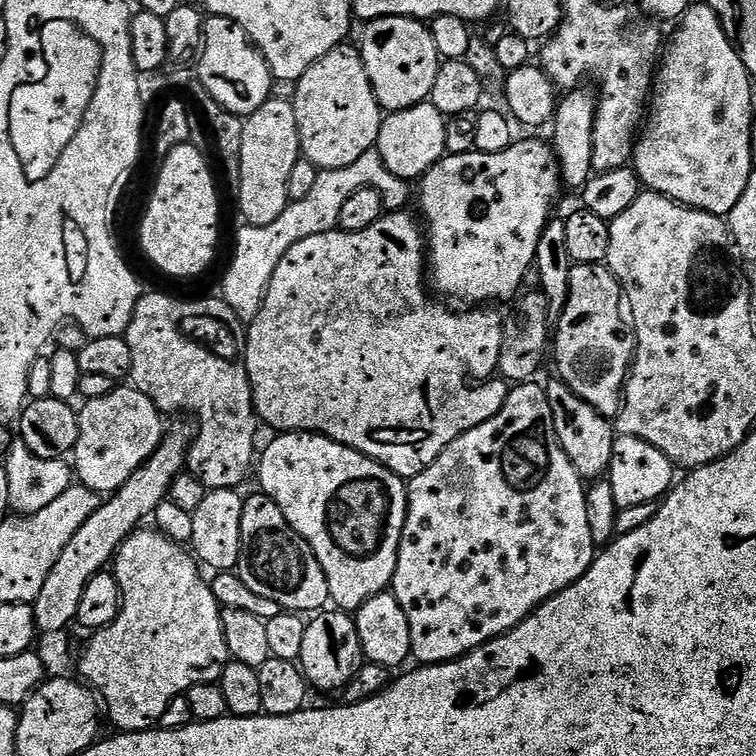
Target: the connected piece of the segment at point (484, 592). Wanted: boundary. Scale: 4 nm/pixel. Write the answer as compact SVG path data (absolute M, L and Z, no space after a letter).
M520 382L509 391L506 402L494 418L482 422L482 426L474 426L466 434L462 434L422 474L411 477L406 484L408 490L408 513L400 539L398 562L394 570L394 578L390 585L393 596L398 598L402 610L406 610L406 618L410 622L410 642L412 643L412 656L421 665L445 664L447 660L458 660L478 646L506 634L514 626L525 620L539 604L558 595L566 586L578 582L586 574L592 561L598 555L598 546L593 542L590 534L590 522L586 522L586 491L585 481L574 470L570 458L566 458L566 450L558 442L558 434L554 430L552 407L548 401L548 393L536 382Z

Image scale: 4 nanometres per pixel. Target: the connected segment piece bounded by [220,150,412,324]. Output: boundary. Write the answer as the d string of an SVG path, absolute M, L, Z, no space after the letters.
M370 151L362 154L350 166L341 168L325 168L318 174L314 181L314 187L306 198L298 198L291 201L274 218L274 222L266 226L254 226L245 223L236 236L236 246L232 256L232 264L229 266L223 280L221 299L226 301L235 312L235 316L245 324L252 323L258 318L258 310L264 301L266 290L270 286L270 278L274 278L274 272L278 270L278 262L282 262L286 250L302 238L310 238L314 234L326 234L335 232L338 228L338 218L342 214L342 205L352 197L357 190L373 188L382 194L385 211L403 211L410 198L411 183L394 174L386 168L386 162L382 162L382 154Z

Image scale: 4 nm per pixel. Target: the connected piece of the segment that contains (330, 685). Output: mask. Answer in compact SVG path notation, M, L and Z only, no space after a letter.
M321 611L307 621L306 639L302 641L302 654L298 663L315 691L317 688L320 692L339 693L354 678L354 674L358 674L366 661L355 619L347 612L328 611Z

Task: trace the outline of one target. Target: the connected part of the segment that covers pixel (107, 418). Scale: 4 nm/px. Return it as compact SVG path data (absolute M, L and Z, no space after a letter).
M134 386L113 387L110 394L89 400L83 406L78 412L80 437L74 453L74 472L79 483L90 491L111 494L158 450L166 435L166 427L160 421L162 413L153 400Z

